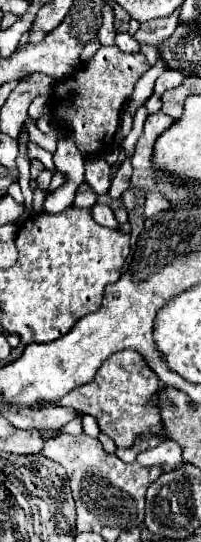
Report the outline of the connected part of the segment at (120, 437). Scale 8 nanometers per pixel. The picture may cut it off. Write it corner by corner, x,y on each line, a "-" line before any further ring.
126,349
126,351
110,355
104,361
104,365
98,369
98,375
92,383
72,389
56,405
66,405
80,413
94,415
98,419
100,431
110,435
118,447
130,447
136,435
146,431
158,433
162,427
160,411
152,405
152,395
158,391
158,387
160,387
160,379
146,365
142,355

